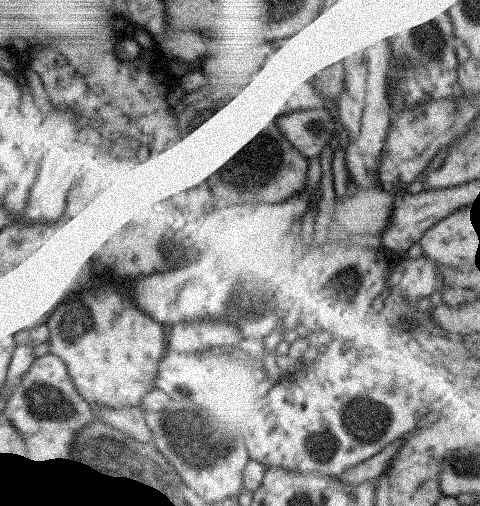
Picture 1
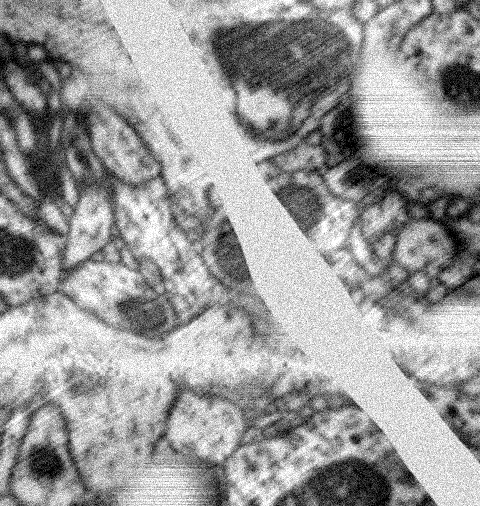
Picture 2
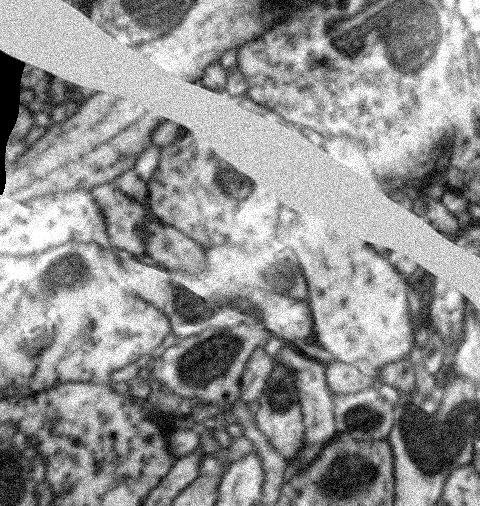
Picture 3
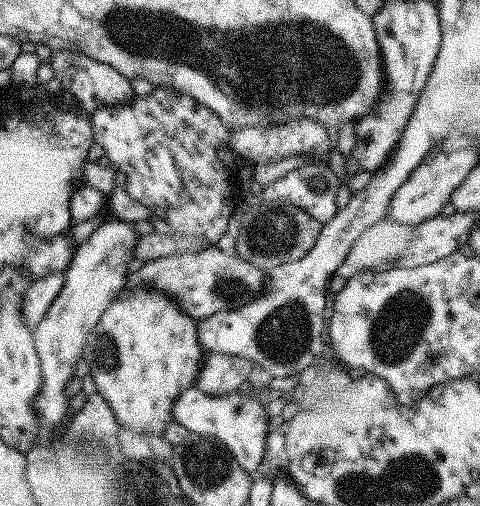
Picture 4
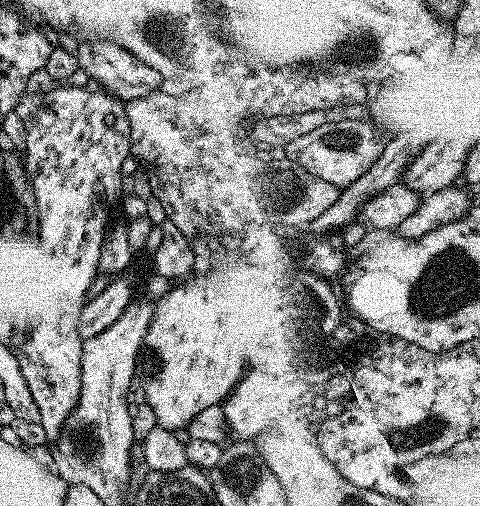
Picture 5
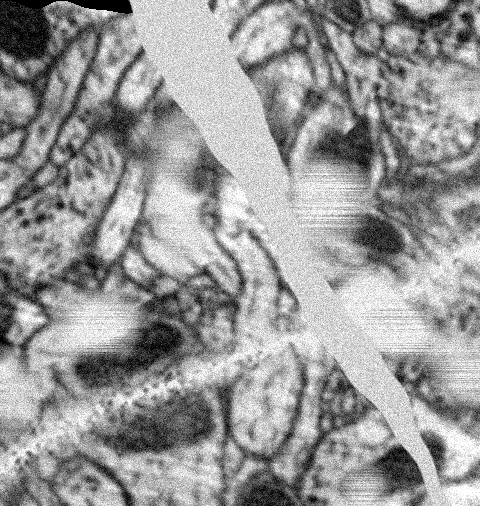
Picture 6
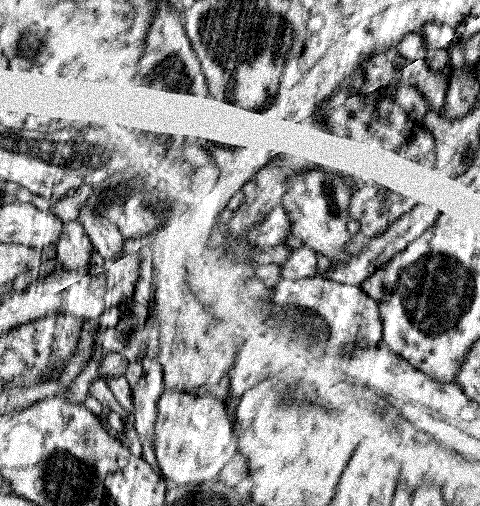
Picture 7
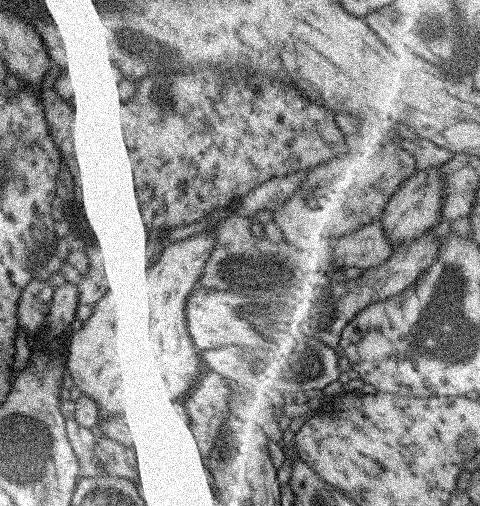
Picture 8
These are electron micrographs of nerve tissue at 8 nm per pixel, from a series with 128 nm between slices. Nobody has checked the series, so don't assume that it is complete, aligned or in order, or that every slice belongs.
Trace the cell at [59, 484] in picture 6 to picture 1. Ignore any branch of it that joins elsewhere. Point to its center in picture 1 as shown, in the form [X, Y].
[44, 408]

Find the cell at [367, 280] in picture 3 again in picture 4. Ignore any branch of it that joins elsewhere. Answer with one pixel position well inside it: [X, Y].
[141, 356]

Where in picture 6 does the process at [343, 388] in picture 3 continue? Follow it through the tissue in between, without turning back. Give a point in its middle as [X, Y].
[261, 408]

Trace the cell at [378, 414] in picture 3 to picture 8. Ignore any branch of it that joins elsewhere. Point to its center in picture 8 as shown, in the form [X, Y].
[116, 460]

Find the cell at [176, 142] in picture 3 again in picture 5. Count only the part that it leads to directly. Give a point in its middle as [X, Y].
[340, 151]

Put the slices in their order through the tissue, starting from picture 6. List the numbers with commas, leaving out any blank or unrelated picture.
6, 7, 2, 1, 4, 5, 8, 3

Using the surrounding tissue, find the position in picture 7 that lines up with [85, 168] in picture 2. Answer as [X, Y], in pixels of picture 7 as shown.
[343, 182]

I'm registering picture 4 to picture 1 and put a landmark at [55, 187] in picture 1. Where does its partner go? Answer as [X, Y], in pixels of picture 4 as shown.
[96, 279]

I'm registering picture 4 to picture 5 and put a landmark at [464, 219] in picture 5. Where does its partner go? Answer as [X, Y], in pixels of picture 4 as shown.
[432, 258]

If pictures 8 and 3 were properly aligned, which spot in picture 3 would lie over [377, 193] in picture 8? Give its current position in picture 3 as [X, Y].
[188, 218]

